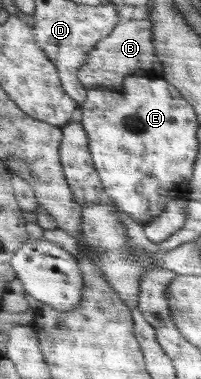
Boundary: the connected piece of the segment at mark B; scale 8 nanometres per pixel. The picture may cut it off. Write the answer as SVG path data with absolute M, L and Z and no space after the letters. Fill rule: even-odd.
M137 17L127 22L120 21L110 36L91 50L86 64L79 68L78 72L79 82L87 91L95 87L109 88L109 85L111 85L111 90L115 90L128 76L147 78L162 78L163 76L163 63L155 54L151 23L148 19Z

